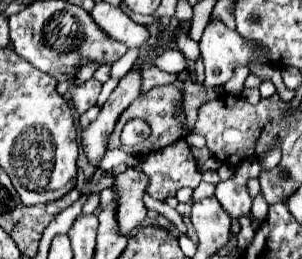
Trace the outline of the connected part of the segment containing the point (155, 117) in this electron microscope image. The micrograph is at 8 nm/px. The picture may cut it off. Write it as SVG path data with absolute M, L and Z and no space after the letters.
M176 82L176 84L168 84L168 86L162 86L162 88L152 88L150 92L146 92L144 96L138 96L138 100L134 100L120 116L114 132L110 134L110 144L108 148L124 148L120 144L120 132L124 128L124 124L130 120L130 118L144 118L150 126L152 126L152 134L150 138L140 144L140 146L134 146L132 150L132 156L146 156L150 152L158 152L166 146L170 146L172 142L180 140L180 138L186 138L190 134L188 130L188 124L186 124L186 114L184 114L184 108L182 108L182 86Z

